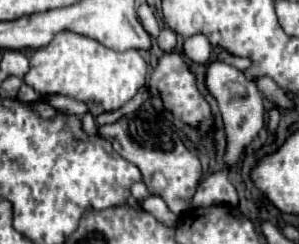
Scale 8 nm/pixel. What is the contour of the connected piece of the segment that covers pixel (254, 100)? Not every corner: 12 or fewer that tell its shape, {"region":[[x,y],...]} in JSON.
{"region":[[209,65],[227,139],[225,171],[265,125],[263,97],[231,65]]}

